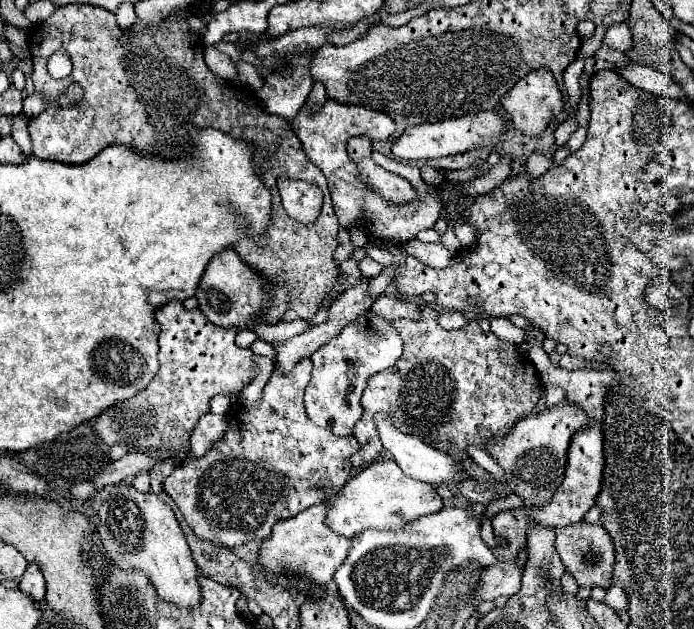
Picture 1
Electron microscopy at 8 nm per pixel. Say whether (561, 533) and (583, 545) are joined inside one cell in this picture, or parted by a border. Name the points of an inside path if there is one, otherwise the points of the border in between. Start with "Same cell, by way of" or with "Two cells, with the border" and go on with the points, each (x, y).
Same cell, by way of (570, 541)

